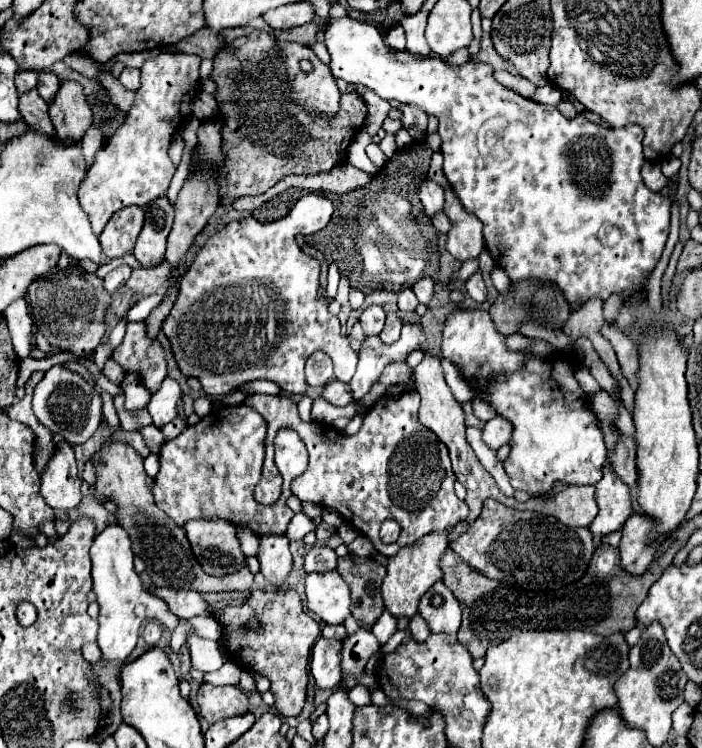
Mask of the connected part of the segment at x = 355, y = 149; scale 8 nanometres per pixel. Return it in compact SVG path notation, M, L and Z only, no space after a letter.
M360 129L360 133L354 137L352 145L348 147L348 155L346 155L346 157L348 157L348 161L350 161L356 169L374 175L374 173L378 171L378 167L368 159L368 155L366 155L366 151L364 151L370 141L372 141L372 137L368 135L368 131L366 131L366 129Z

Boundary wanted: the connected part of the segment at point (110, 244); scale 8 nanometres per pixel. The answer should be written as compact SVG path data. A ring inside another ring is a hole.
M124 207L120 213L114 213L100 233L100 245L106 257L124 257L132 253L138 233L144 225L144 211L142 207Z

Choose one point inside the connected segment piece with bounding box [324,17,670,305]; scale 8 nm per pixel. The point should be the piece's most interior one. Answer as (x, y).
(561, 199)

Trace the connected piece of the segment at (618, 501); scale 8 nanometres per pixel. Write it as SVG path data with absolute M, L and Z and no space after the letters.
M604 465L604 477L596 483L596 501L600 513L590 525L590 531L596 539L618 531L632 515L630 491L624 481L614 475L610 465Z

